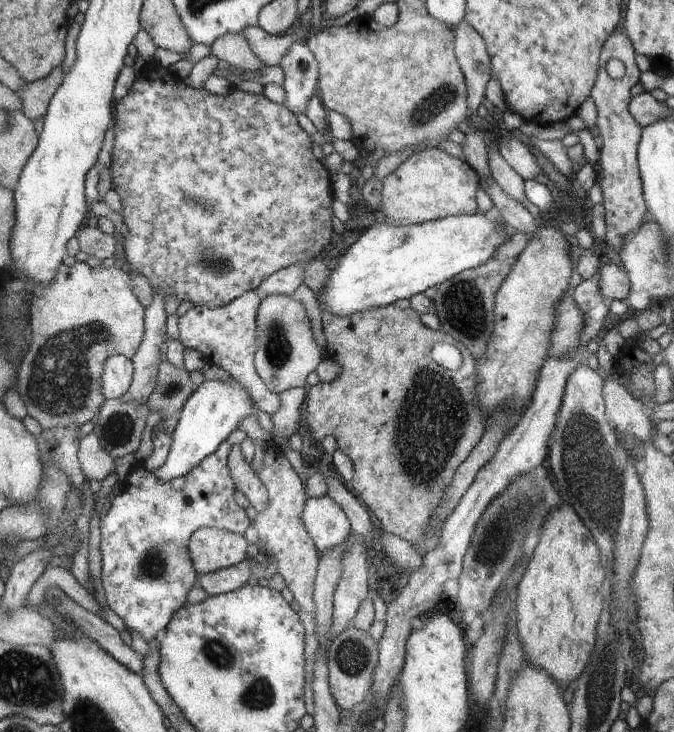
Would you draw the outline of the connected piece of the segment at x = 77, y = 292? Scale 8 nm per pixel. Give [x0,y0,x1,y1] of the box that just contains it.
[16,262,145,431]

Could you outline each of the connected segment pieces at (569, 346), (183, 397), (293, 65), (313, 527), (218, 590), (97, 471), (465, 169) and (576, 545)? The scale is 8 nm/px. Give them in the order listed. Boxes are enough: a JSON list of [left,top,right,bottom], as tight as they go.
[[548,291,584,357],[149,359,194,422],[279,42,319,116],[303,494,352,556],[200,558,252,597],[77,432,116,486],[377,146,479,225],[514,504,607,691]]

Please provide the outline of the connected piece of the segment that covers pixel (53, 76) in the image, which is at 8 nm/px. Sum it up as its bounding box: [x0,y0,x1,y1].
[14,65,64,122]

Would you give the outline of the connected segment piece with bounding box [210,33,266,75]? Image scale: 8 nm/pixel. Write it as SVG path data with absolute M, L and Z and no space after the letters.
M226 33L219 36L210 46L211 53L220 60L226 60L235 67L242 68L244 75L266 67L252 52L248 41L241 33Z

